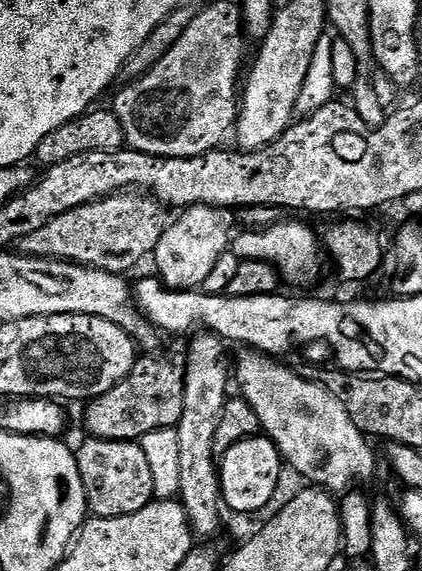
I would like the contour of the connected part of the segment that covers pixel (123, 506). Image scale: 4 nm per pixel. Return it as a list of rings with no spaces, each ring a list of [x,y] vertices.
[[[88,439],[81,449],[75,450],[78,471],[82,475],[82,483],[86,491],[89,510],[97,517],[121,517],[134,515],[134,511],[142,511],[154,499],[156,488],[150,471],[150,463],[146,463],[146,455],[142,447],[135,441],[98,441]]]

